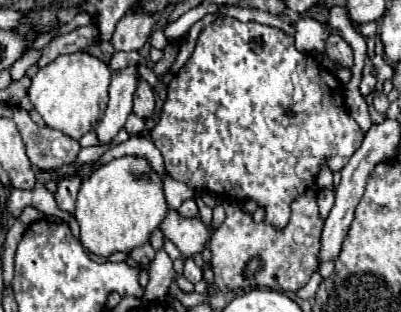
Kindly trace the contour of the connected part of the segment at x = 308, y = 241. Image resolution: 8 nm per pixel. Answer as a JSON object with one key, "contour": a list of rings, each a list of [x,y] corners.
{"contour":[[[306,192],[294,200],[290,222],[284,230],[274,230],[266,222],[256,224],[250,214],[244,214],[236,202],[222,202],[226,208],[224,224],[210,238],[212,252],[212,286],[226,286],[228,290],[254,290],[270,288],[284,292],[298,292],[310,276],[318,270],[318,234],[324,220],[318,214],[316,194]]]}

